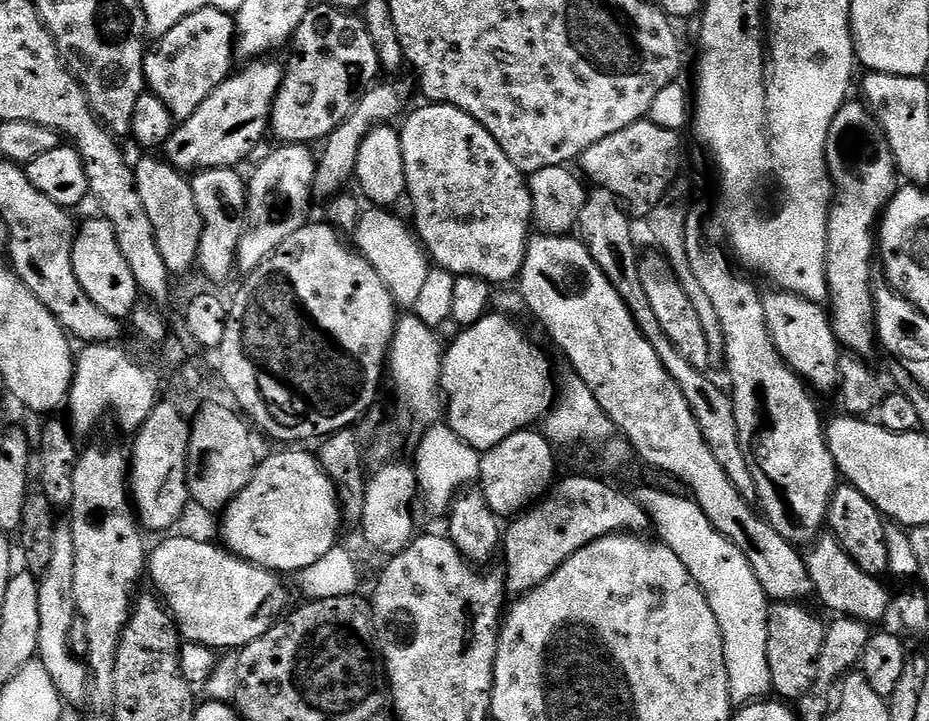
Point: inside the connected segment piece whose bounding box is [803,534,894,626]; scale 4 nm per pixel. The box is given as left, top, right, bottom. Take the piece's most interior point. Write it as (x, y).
(839, 583)

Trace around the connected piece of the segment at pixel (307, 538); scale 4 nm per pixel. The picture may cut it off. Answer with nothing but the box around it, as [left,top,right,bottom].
[220,451,342,574]

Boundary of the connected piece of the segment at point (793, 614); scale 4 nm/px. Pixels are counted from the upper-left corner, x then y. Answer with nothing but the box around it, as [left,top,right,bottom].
[766,602,825,702]

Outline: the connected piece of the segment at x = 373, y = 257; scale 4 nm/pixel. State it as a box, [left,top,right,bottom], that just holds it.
[356,206,430,310]

